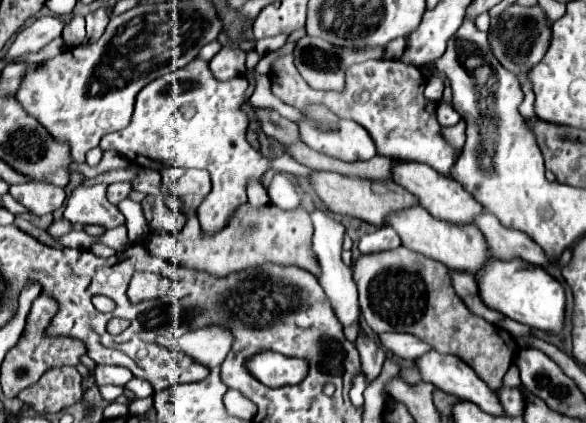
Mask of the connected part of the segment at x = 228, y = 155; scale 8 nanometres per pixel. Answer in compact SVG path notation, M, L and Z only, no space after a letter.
M194 59L180 71L158 77L148 83L136 99L132 121L126 129L108 133L100 141L100 149L112 149L124 155L132 163L142 167L198 167L206 169L212 177L212 191L198 208L198 219L204 237L220 233L230 217L246 199L248 181L262 181L270 168L295 176L309 177L315 170L296 162L290 155L282 154L274 159L252 149L246 141L248 119L242 111L244 91L248 87L246 77L238 75L220 81L212 75L204 59Z

